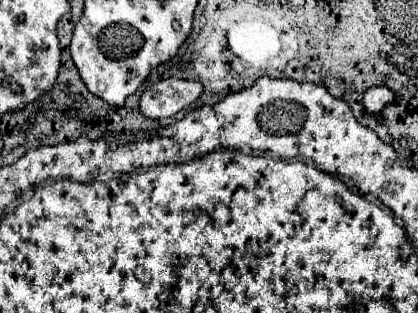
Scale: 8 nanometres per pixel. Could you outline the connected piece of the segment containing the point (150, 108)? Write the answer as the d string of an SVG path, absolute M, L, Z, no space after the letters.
M169 78L157 84L151 84L141 96L141 112L147 118L167 118L185 110L191 102L195 102L203 92L199 82Z

